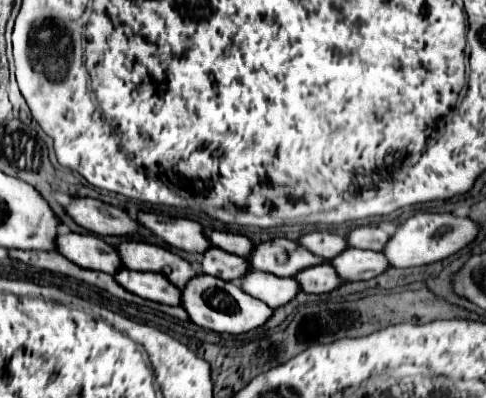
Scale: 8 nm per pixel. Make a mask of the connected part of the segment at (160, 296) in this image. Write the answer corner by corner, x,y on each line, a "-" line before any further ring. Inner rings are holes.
121,269
115,279
131,293
143,297
143,299
151,299
163,305
181,305
181,295
179,289
171,283
167,283
167,279
163,279
163,275
155,275
155,273
137,273
137,271
127,271

